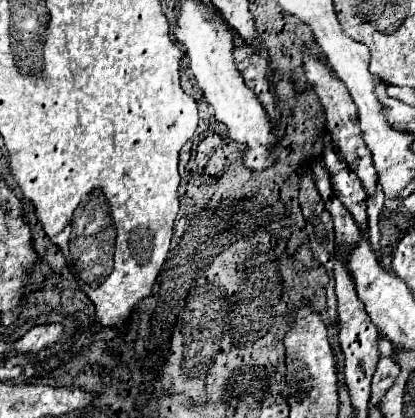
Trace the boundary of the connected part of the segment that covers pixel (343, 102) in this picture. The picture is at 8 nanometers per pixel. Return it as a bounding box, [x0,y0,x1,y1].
[304,55,378,197]

